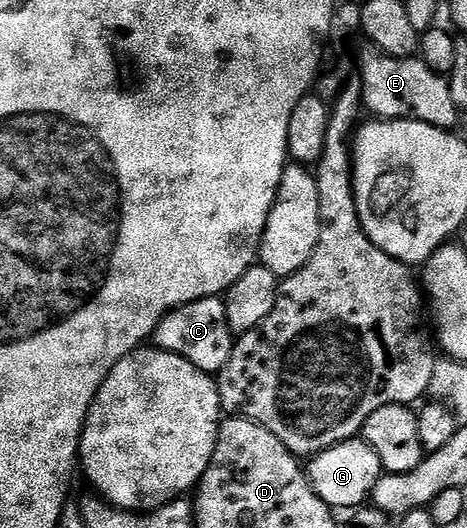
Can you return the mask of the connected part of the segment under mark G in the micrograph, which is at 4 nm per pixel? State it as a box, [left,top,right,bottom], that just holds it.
[305,437,384,512]

